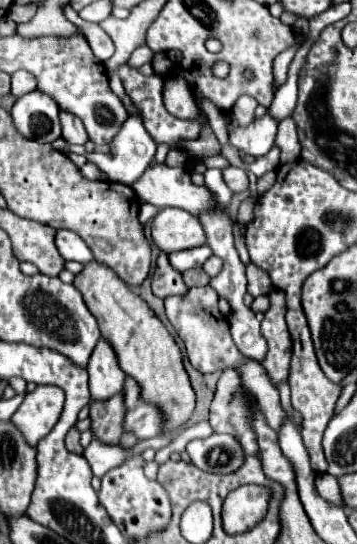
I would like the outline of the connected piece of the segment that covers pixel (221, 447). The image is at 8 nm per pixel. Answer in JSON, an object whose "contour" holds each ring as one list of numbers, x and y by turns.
{"contour":[[213,433,207,439,193,439,187,445,187,455,193,465,205,473,233,473,245,459,237,439,219,433]]}

